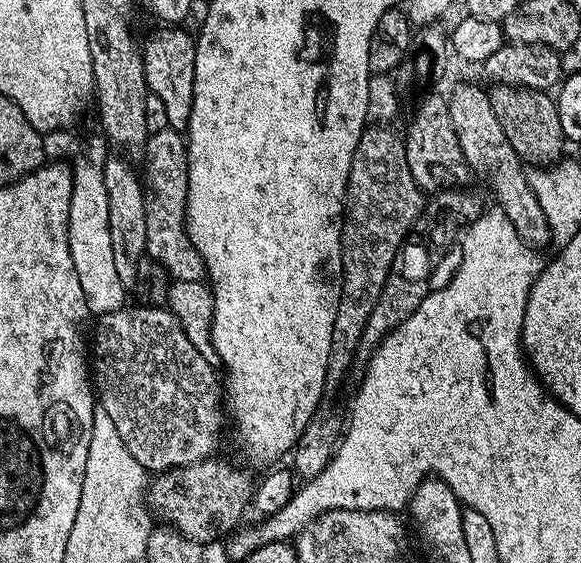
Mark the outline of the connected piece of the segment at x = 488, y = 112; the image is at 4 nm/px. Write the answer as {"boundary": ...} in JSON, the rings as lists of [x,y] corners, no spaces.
{"boundary":[[[465,85],[455,88],[453,93],[450,93],[448,103],[451,122],[468,168],[474,174],[477,172],[487,179],[497,199],[498,208],[513,223],[514,229],[523,241],[533,247],[550,242],[552,236],[547,216],[544,215],[537,197],[533,194],[528,176],[525,173],[523,175],[523,162],[501,131],[490,94],[485,89]]]}

